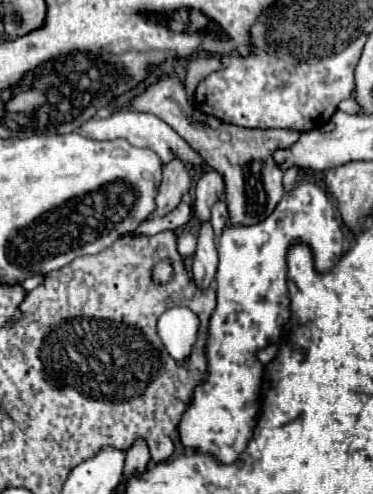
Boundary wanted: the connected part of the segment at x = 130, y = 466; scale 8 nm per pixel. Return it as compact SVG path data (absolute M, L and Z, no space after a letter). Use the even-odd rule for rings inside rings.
M137 439L129 449L127 449L127 459L125 459L125 477L143 471L151 461L149 445L145 445L145 439Z

